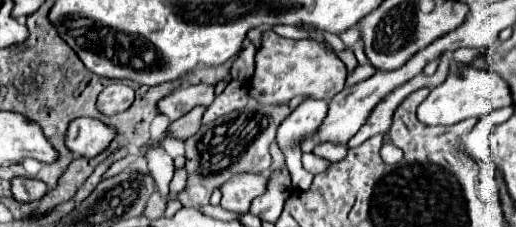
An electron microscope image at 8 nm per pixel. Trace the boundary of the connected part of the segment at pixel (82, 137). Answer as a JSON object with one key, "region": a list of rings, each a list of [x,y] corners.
{"region":[[[74,118],[68,124],[64,144],[72,154],[78,154],[82,158],[94,158],[110,144],[114,134],[114,128],[108,128],[100,120]]]}

